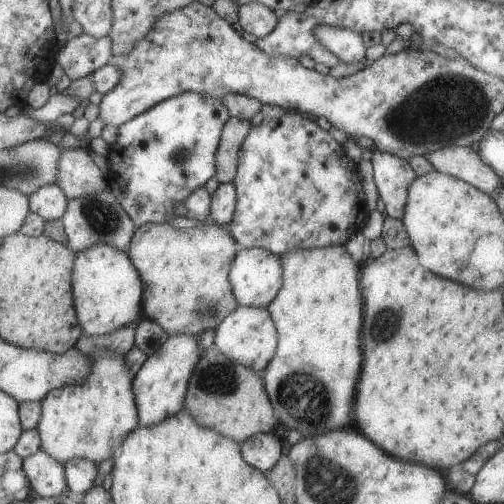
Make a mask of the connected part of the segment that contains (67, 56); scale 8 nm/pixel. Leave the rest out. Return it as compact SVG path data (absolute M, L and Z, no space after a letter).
M83 32L77 37L71 37L59 49L56 60L73 81L91 75L108 64L112 56L111 48L109 36L97 39Z

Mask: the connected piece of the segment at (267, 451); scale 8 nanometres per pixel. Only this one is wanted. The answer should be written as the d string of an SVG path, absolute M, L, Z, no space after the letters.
M258 433L241 443L241 453L244 460L262 472L269 471L280 460L282 442L270 433Z

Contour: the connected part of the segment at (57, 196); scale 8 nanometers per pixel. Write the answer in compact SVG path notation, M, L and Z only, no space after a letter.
M57 183L41 186L29 196L29 209L46 221L55 221L64 216L69 198Z

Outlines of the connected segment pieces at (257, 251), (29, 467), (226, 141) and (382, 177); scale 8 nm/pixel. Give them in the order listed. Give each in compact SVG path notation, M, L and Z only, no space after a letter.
M241 248L230 269L237 301L247 307L267 307L282 286L282 263L277 254L261 248Z
M44 449L23 458L23 469L34 495L55 497L69 492L65 479L65 466Z
M230 117L221 132L221 139L216 151L216 178L219 182L232 183L237 173L237 164L241 144L253 126L249 120Z
M374 150L371 161L375 184L379 198L385 204L386 214L402 221L409 186L416 180L417 174L407 160L390 153Z

